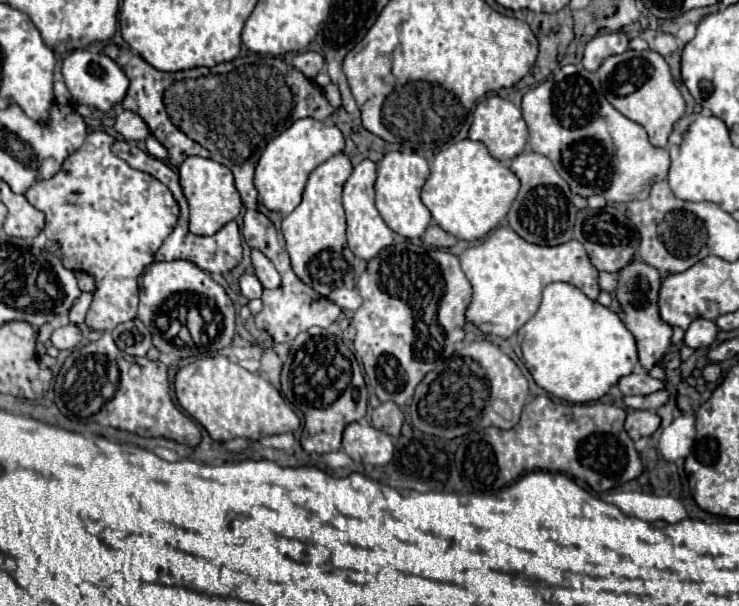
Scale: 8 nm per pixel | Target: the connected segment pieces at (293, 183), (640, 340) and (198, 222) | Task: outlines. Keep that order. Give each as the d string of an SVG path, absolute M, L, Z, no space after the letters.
M312 117L294 121L284 133L274 137L266 145L262 157L260 157L258 165L256 165L254 185L258 189L258 201L268 211L276 211L276 213L282 213L282 215L292 213L300 205L308 175L320 163L324 163L332 155L340 153L342 149L344 149L344 137L342 137L342 133L340 133L340 129L336 125L316 121Z
M638 257L624 267L624 271L618 273L618 287L616 287L616 297L620 301L620 307L624 311L624 325L626 329L634 335L636 345L638 345L638 359L644 371L650 371L656 363L662 361L662 357L670 351L670 337L672 337L672 327L666 325L658 317L658 289L662 283L662 275L654 269L642 263Z
M188 157L180 169L180 185L190 207L190 231L194 235L214 235L228 221L236 219L242 209L242 199L234 187L232 171L212 159Z

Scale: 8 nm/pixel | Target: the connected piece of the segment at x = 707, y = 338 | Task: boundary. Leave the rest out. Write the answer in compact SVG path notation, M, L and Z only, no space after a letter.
M696 319L692 321L692 325L686 329L684 335L684 343L692 349L700 349L700 347L710 347L716 339L718 327L714 321L708 319Z

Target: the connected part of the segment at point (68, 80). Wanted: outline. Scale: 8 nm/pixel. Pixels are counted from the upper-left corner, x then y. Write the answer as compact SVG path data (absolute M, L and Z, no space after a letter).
M76 49L64 59L62 75L64 75L64 83L76 103L96 107L100 111L108 111L112 105L120 103L120 99L124 99L124 93L128 89L128 77L108 55L90 53L86 49Z

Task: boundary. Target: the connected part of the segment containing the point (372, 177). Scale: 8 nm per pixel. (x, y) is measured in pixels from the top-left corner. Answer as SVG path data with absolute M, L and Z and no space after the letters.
M364 159L362 163L358 163L352 171L352 175L348 177L348 181L344 183L344 209L346 209L346 219L348 219L348 247L350 251L364 259L370 261L372 257L376 257L384 247L392 245L394 239L394 231L384 223L384 219L380 217L380 213L374 207L374 181L376 181L376 165L368 159Z

